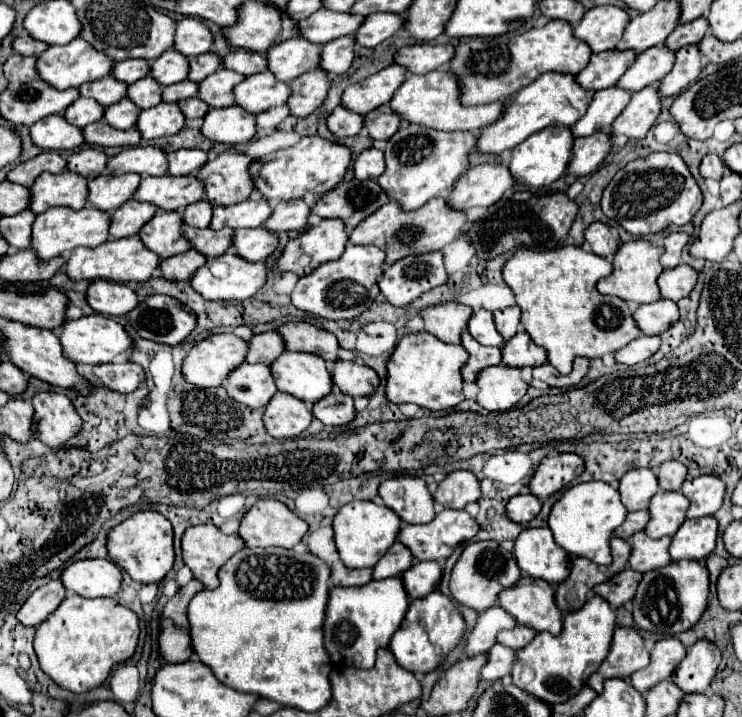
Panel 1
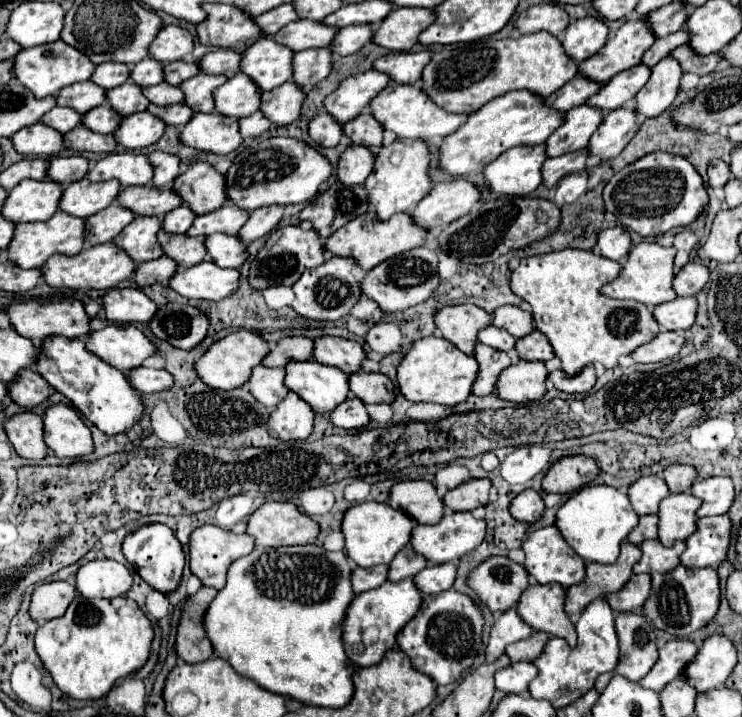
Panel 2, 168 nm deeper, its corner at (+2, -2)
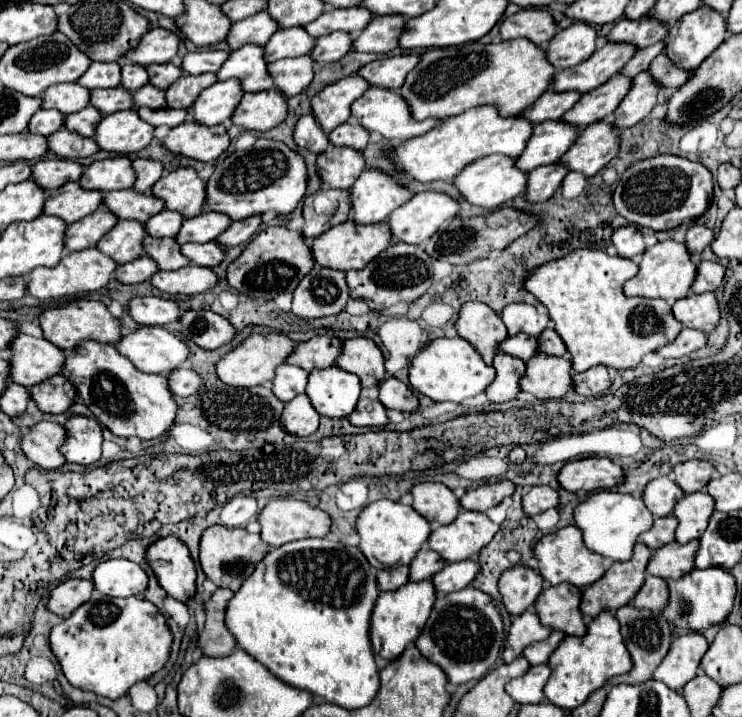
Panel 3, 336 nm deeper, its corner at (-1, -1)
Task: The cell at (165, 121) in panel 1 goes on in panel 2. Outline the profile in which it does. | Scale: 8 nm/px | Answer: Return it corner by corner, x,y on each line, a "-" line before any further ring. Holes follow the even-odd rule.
138,112
132,116
126,116
118,130
114,132
118,144
126,150
140,150
144,146
150,146
162,138
166,130
166,124
152,116
150,112

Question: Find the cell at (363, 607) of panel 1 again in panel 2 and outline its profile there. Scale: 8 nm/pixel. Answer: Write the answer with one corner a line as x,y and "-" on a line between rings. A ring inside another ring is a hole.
410,578
402,582
384,582
380,588
354,596
342,624
342,642
348,660
354,660
356,666
378,664
384,652
394,646
402,626
418,612
420,604
422,594
414,588
414,582

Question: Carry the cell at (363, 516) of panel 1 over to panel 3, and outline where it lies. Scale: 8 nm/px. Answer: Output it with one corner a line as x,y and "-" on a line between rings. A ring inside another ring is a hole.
381,499
371,505
367,505
359,519
357,519
357,531
361,535
361,551
369,559
371,565
383,565
395,567
395,565
409,565
415,555
419,553
421,545
429,539
431,535
431,525
429,521
419,515
413,507
407,507
403,503
395,503
391,499

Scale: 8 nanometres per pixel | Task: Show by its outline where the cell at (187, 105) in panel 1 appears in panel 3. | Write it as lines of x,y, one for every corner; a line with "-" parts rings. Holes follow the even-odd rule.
141,107
137,113
143,121
151,123
153,127
159,127
159,125
177,127
187,119
187,111
177,111
177,109
169,109
169,107
163,107
163,109
157,109
157,111

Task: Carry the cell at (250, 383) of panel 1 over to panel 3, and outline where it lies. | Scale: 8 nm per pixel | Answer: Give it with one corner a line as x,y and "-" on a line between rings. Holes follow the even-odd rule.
283,363
281,367
277,367
277,375
275,375
275,379
273,379
273,393
275,393
283,403
287,403
287,401
291,401
293,397
305,393
307,377
309,377
309,373
307,373
305,369

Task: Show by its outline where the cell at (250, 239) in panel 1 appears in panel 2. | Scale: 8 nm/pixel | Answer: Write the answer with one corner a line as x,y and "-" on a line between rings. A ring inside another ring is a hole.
212,234
206,238
206,248
212,262
222,268
240,268
248,260
248,250
238,236

